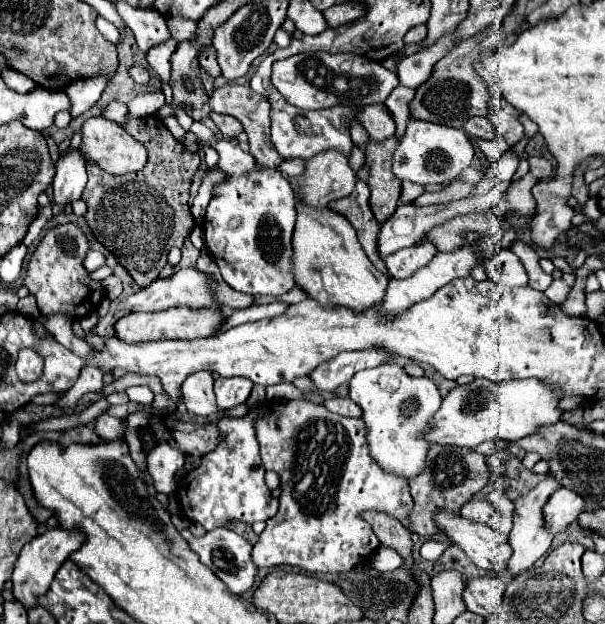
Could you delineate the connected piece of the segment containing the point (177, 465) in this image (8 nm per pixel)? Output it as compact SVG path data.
M163 441L155 443L155 447L147 455L147 465L157 493L169 495L177 489L175 473L183 469L183 463L185 463L185 457L181 451L171 449L169 443L163 443Z

